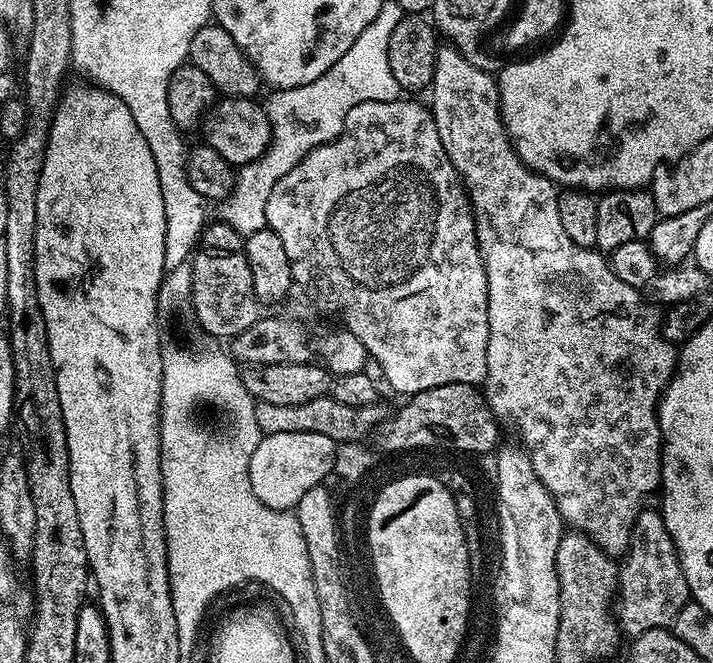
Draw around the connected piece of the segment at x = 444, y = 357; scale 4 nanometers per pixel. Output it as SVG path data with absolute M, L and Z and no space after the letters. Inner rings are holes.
M401 98L399 100L391 100L390 102L362 102L358 106L354 106L350 110L350 114L346 114L346 122L342 134L336 140L330 141L328 144L319 144L314 150L310 150L306 154L306 158L302 158L298 162L298 166L294 166L294 170L290 170L290 174L286 174L286 178L282 178L274 186L274 190L270 190L270 198L266 202L266 218L268 219L267 227L271 228L274 234L278 234L285 246L286 256L289 259L290 270L292 271L293 285L299 287L306 284L310 280L316 278L316 272L354 272L354 280L346 280L344 286L336 288L338 284L334 282L334 304L340 308L340 315L337 317L339 323L350 333L354 334L354 338L358 342L362 342L364 349L368 351L371 359L379 362L385 370L386 378L390 382L390 386L396 394L408 392L404 394L415 394L422 390L430 390L434 386L442 386L443 384L475 384L483 385L486 378L486 350L488 349L488 287L486 286L486 270L484 269L484 260L480 256L480 248L476 244L476 218L474 215L473 205L470 203L469 197L466 195L466 189L460 179L456 168L450 162L450 158L446 154L446 150L442 150L442 138L438 138L438 126L434 122L431 111L427 107L424 108L420 104L415 104L415 99Z

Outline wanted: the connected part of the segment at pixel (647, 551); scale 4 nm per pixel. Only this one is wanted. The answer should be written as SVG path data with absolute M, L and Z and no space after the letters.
M641 511L635 526L632 527L632 540L628 544L628 551L618 568L618 599L614 604L614 612L621 629L627 635L629 632L629 637L635 638L652 627L668 628L689 603L688 583L684 577L674 542L664 525L664 517L659 511Z

